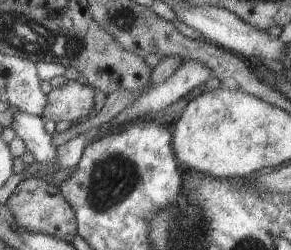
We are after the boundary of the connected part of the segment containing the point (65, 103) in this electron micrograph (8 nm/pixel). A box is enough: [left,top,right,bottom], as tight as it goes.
[41,80,102,122]

